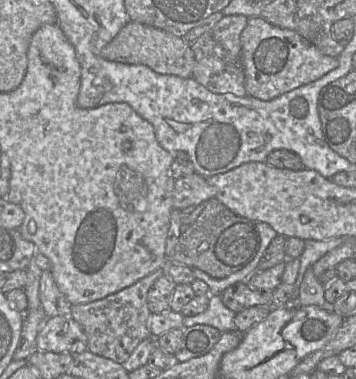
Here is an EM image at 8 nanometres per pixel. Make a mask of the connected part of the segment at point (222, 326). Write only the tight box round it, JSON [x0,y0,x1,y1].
[183,294,237,333]

